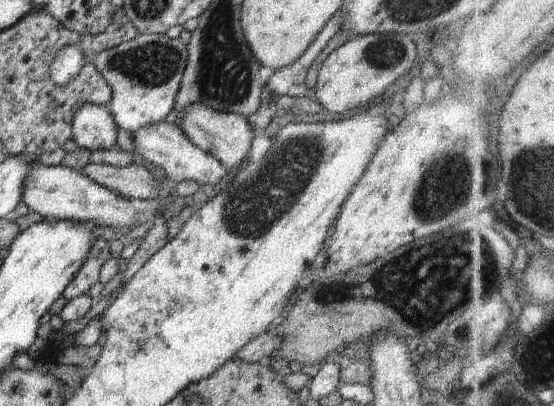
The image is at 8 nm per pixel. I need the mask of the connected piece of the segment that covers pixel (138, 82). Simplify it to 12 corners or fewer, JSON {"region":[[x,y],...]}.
{"region":[[138,34],[95,54],[104,107],[131,135],[170,119],[187,60],[179,37]]}

